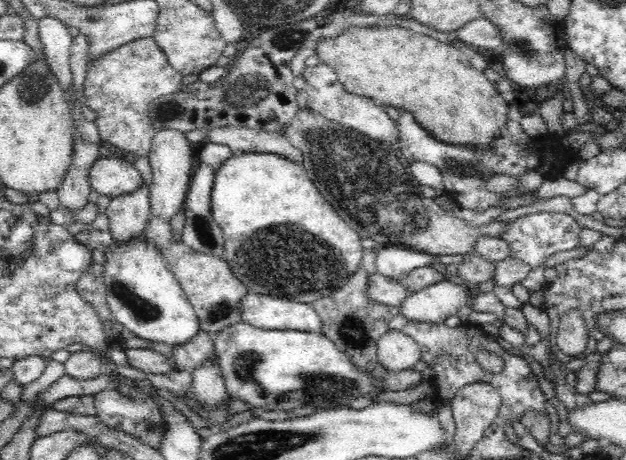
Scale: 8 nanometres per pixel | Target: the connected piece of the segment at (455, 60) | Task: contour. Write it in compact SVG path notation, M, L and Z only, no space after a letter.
M349 26L335 38L317 41L316 53L320 64L329 65L343 87L353 95L377 99L385 105L411 112L419 125L433 138L449 146L467 146L471 150L493 149L494 142L501 138L501 129L510 117L509 102L487 80L484 71L474 70L470 60L449 42L415 33L412 29L398 26Z

